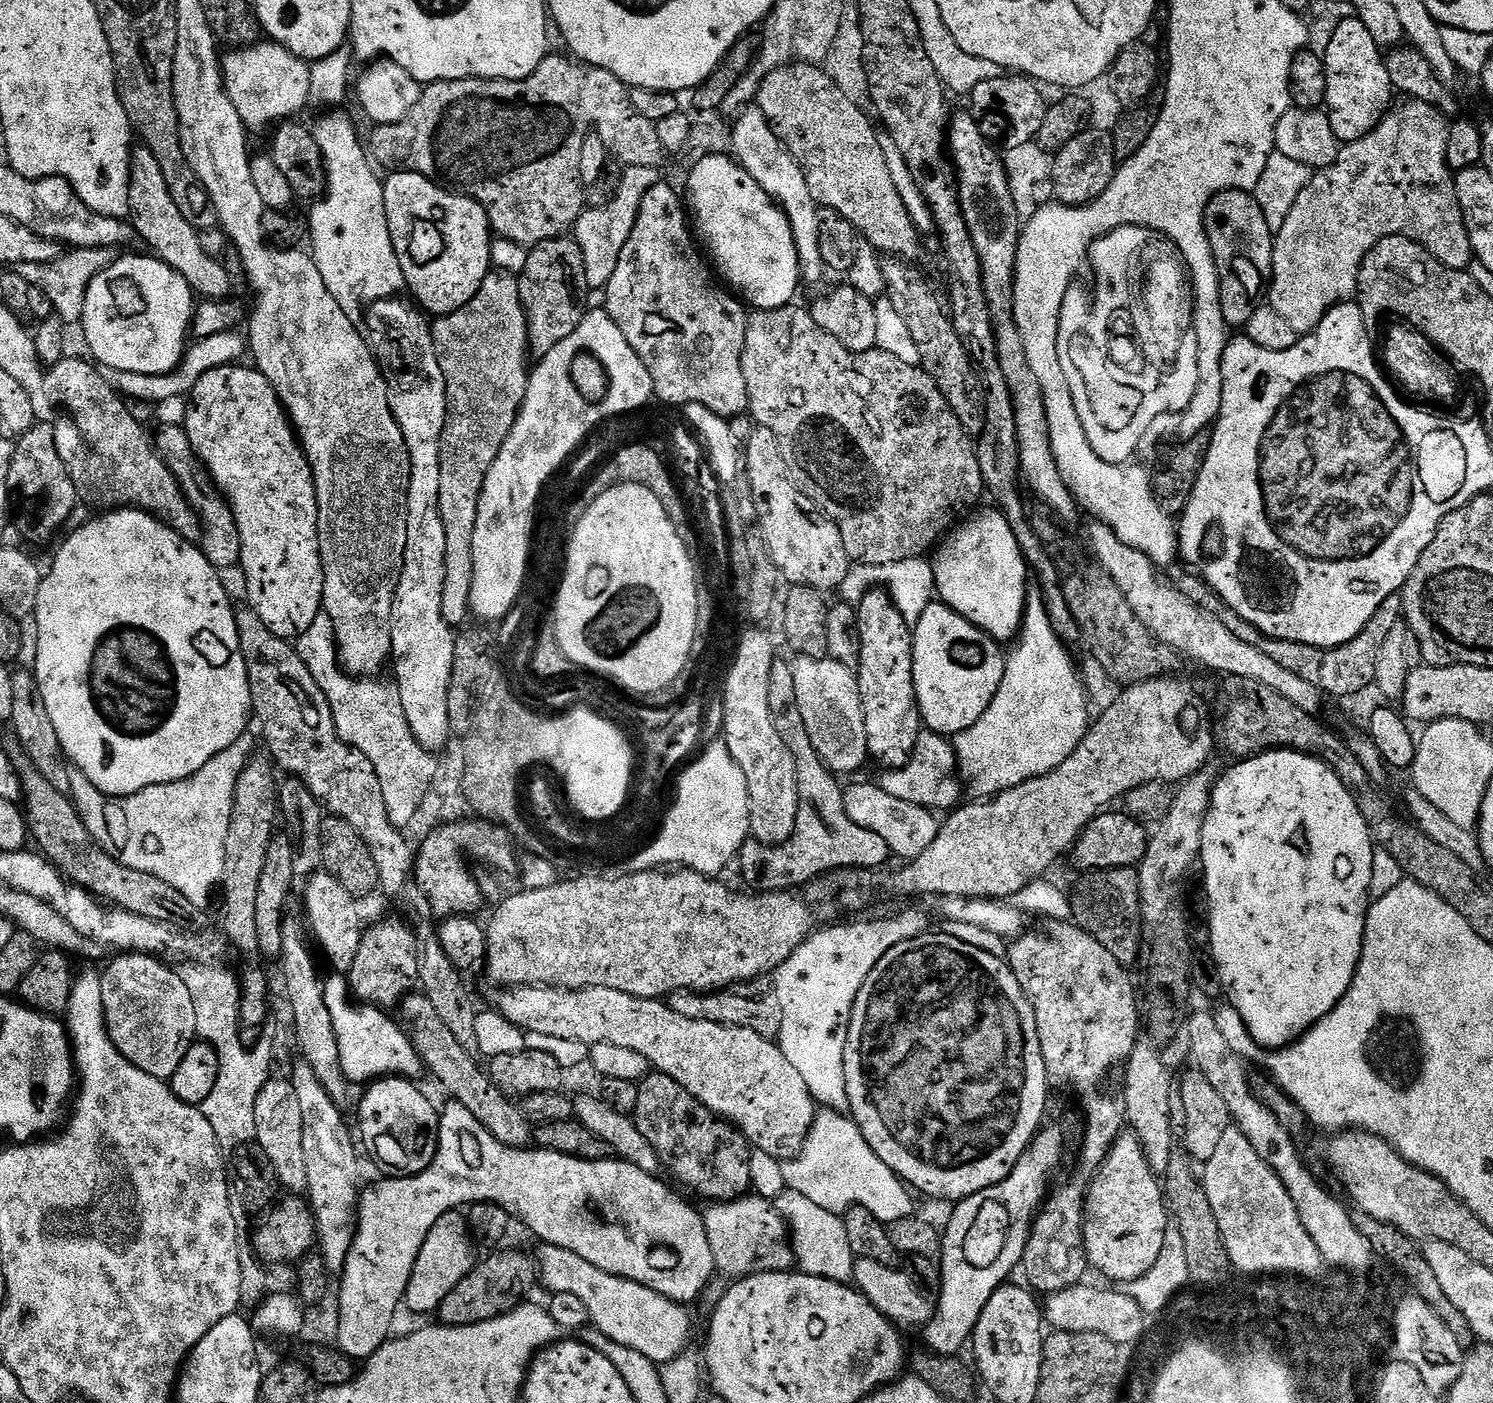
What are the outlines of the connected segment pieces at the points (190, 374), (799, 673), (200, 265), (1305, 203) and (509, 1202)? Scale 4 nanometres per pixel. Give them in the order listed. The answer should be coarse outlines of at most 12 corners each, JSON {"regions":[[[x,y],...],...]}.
{"regions":[[[239,331],[201,335],[166,374],[101,367],[129,401],[187,397],[202,374],[245,359]],[[792,664],[798,710],[833,774],[870,760],[855,671]],[[150,149],[130,170],[130,223],[197,297],[234,278],[202,250]],[[1405,99],[1313,175],[1267,303],[1298,334],[1382,238],[1474,260],[1449,121]],[[466,1106],[431,1166],[361,1191],[335,1347],[393,1335],[442,1214],[685,1306],[717,1275],[701,1209],[619,1158],[511,1148]]]}

